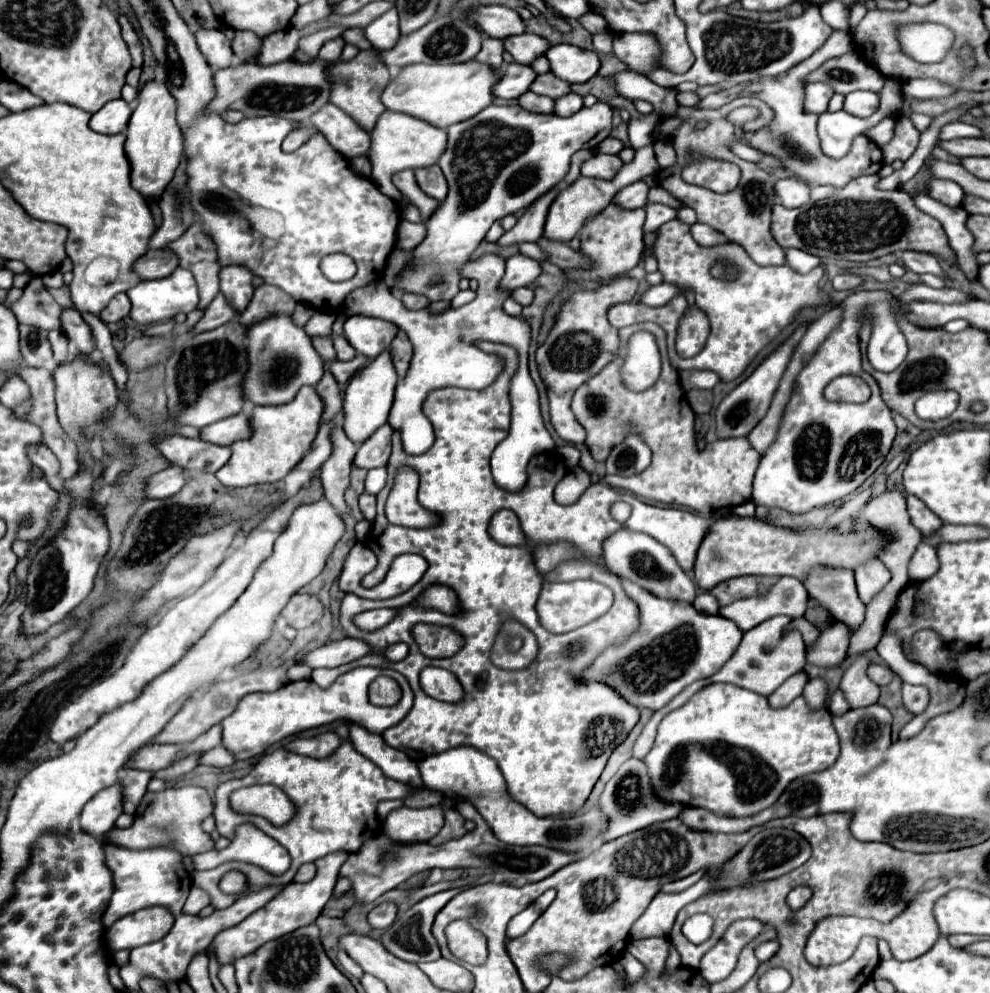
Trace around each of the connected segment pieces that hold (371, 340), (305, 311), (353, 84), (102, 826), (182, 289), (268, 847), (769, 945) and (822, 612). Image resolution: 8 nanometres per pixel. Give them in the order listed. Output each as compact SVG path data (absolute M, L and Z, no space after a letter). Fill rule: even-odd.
M351 316L343 326L343 334L353 344L357 354L365 358L377 358L397 334L397 328L385 320L369 318L369 316Z
M299 302L299 304L297 304L297 310L295 310L295 314L293 314L293 320L295 320L295 324L301 324L301 326L305 326L305 324L307 324L307 320L309 320L309 316L313 316L313 312L317 312L313 306Z
M365 50L365 52L359 52L349 62L343 62L343 60L331 62L329 76L333 76L333 96L329 98L329 102L337 104L337 108L347 112L361 128L371 132L373 124L377 122L377 116L381 116L381 112L385 110L385 106L381 104L381 92L391 80L387 66L377 58L377 52Z
M115 784L113 788L101 790L99 796L85 804L79 818L79 828L87 834L101 838L115 826L121 810L121 784Z
M177 268L171 276L161 278L161 280L149 280L149 282L139 282L135 288L127 292L131 300L131 312L129 318L137 324L153 324L159 320L169 320L175 314L191 312L197 308L199 294L197 294L197 284L193 280L193 274L185 268Z
M253 824L239 826L229 848L191 856L193 870L207 870L233 860L254 864L274 875L283 874L291 863L287 850L273 838L259 832Z
M769 940L769 942L763 942L757 946L755 954L761 962L767 962L771 956L775 956L775 952L779 950L779 940Z
M809 596L809 600L807 600L805 618L807 618L815 628L819 628L819 630L825 630L825 628L829 628L829 626L835 622L835 618L831 616L831 612L829 612L823 604L817 604L817 600L811 598L811 596Z

